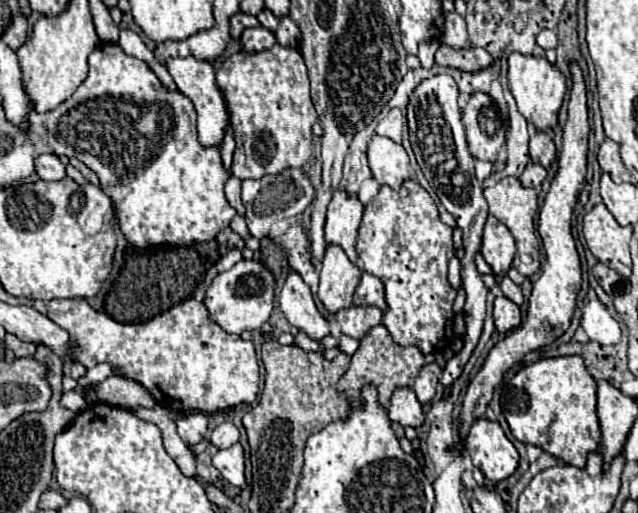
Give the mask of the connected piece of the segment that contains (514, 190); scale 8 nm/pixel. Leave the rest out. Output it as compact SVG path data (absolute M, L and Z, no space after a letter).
M503 177L493 187L485 189L485 199L489 203L489 211L499 221L503 221L507 225L507 229L511 231L511 235L515 237L517 253L515 253L515 259L513 259L513 267L525 277L537 273L539 265L541 265L539 241L537 241L537 235L535 235L535 213L537 213L537 207L539 207L537 191L533 187L523 187L517 177Z

